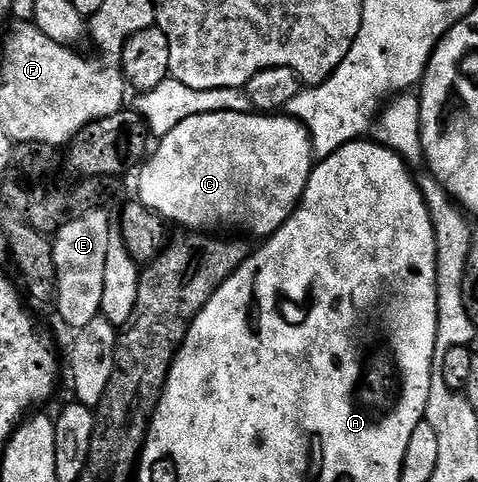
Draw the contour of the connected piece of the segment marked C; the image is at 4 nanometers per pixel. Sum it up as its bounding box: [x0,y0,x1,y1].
[139,110,315,240]

